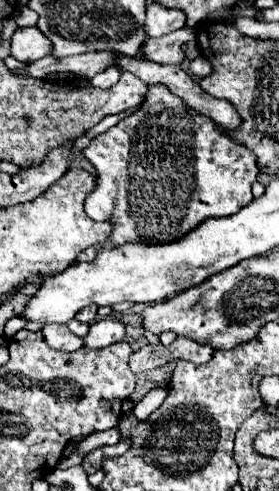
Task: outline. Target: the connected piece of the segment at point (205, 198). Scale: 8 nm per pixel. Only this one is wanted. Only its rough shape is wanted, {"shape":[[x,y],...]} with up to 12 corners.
{"shape":[[167,87],[97,135],[85,213],[173,243],[251,203],[255,155]]}

